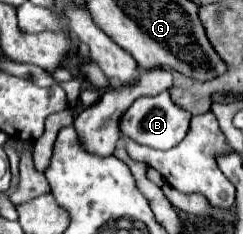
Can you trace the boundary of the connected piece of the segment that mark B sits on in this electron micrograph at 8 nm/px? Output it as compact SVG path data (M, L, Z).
M163 92L163 94L157 94L157 96L137 98L133 102L133 106L129 106L125 110L125 114L121 116L119 130L121 130L121 136L127 136L127 138L131 138L131 140L135 140L143 146L171 148L171 146L177 146L185 138L187 128L189 128L189 120L191 120L189 110L175 106L175 102L171 100L171 94Z

